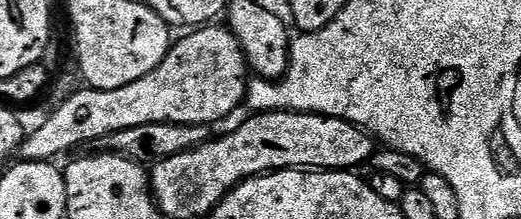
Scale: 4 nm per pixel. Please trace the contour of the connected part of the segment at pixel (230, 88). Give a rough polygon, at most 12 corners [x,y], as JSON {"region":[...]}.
{"region":[[230,27],[176,39],[145,78],[80,87],[23,160],[146,124],[215,126],[249,87]]}

